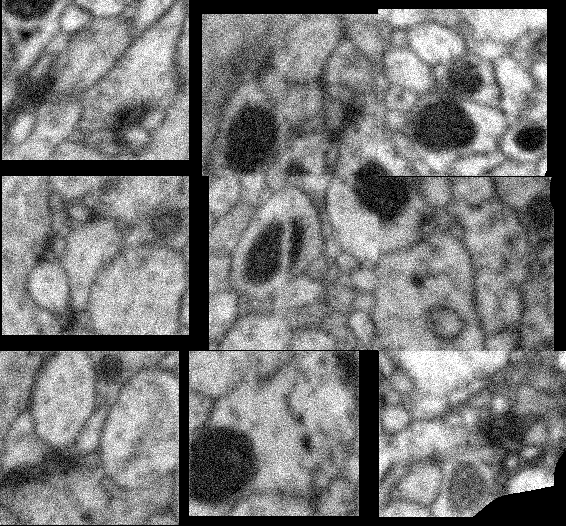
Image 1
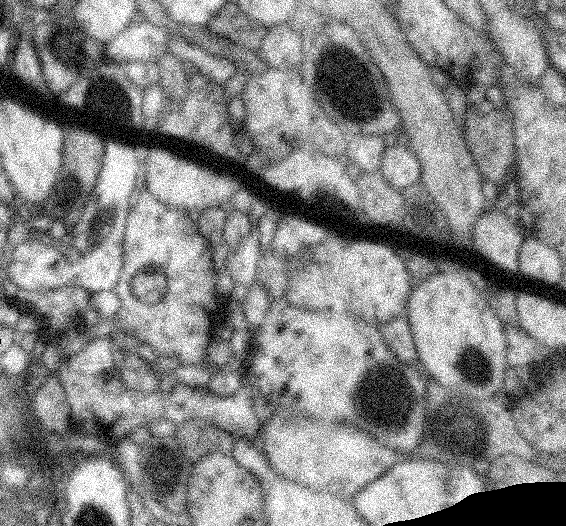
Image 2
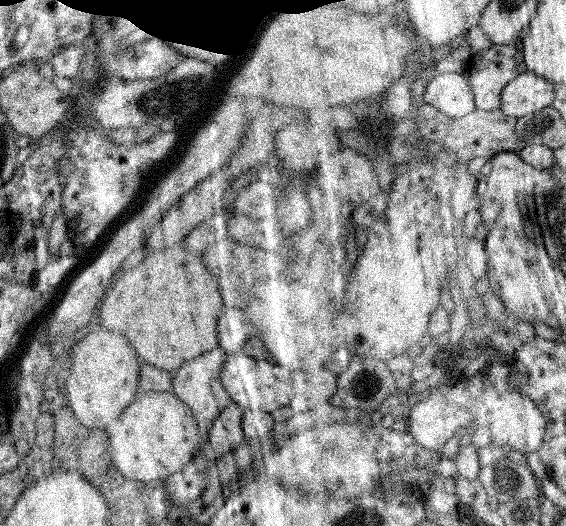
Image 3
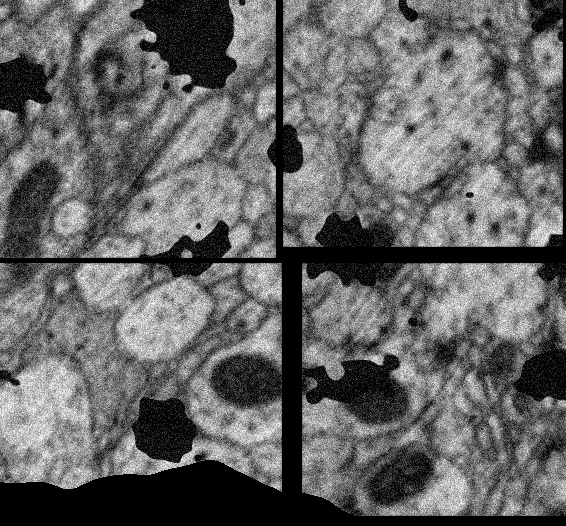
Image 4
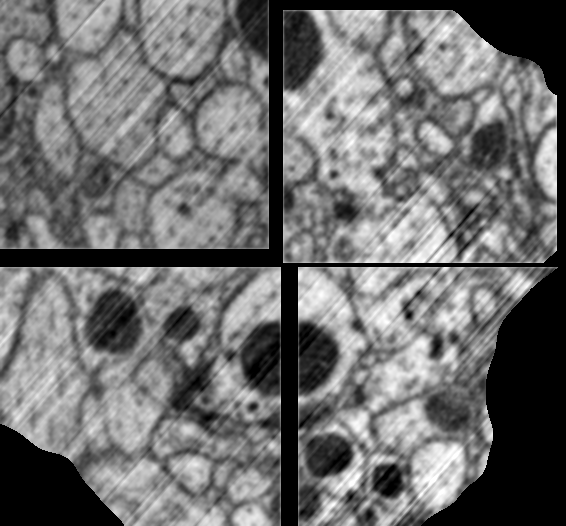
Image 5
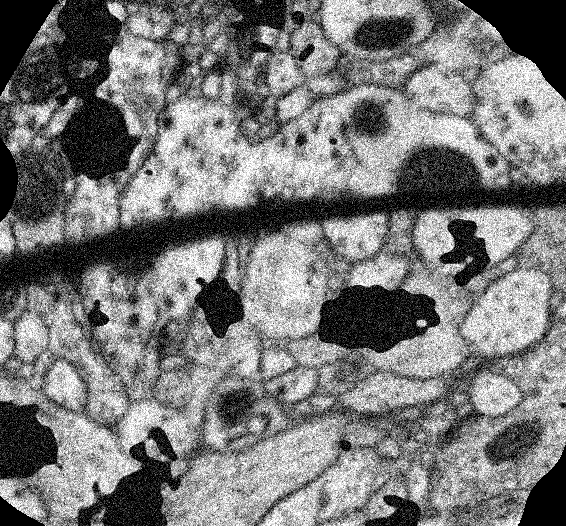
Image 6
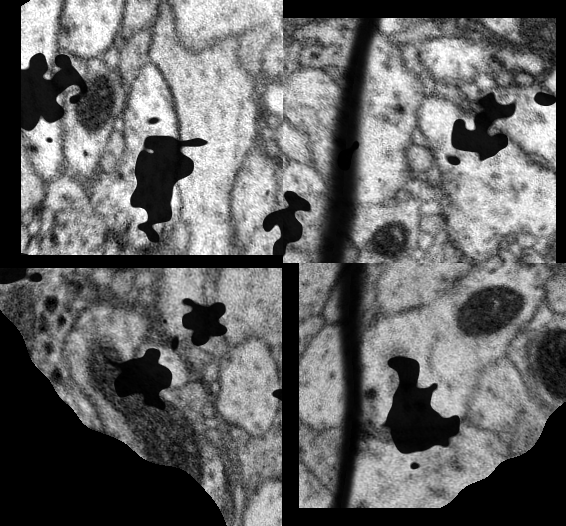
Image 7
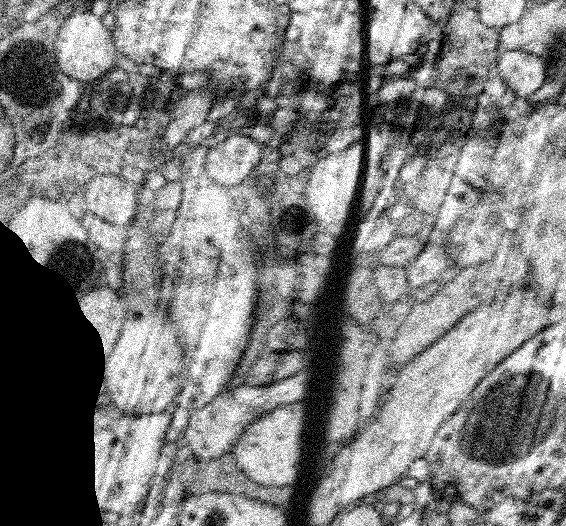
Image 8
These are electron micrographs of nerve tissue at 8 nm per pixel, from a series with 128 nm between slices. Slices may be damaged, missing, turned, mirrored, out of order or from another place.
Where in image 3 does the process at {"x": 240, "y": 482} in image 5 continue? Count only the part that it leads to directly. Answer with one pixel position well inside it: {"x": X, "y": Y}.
{"x": 494, "y": 72}

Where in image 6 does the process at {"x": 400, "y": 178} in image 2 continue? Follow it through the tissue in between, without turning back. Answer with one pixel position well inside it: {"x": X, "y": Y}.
{"x": 298, "y": 384}

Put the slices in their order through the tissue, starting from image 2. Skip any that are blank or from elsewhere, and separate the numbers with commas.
2, 1, 5, 6, 4, 7, 3, 8

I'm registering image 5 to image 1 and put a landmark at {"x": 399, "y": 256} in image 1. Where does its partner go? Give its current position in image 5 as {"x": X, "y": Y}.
{"x": 364, "y": 306}

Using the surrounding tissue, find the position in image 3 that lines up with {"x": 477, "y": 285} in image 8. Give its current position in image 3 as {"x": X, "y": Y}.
{"x": 239, "y": 155}

